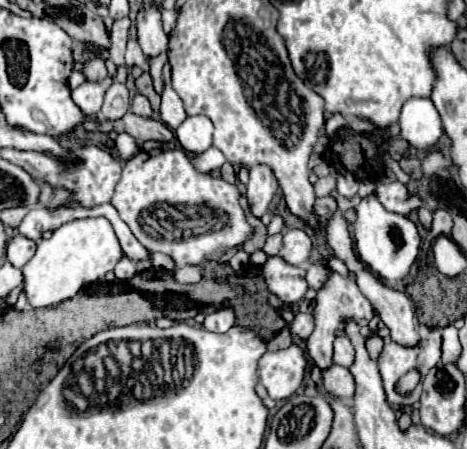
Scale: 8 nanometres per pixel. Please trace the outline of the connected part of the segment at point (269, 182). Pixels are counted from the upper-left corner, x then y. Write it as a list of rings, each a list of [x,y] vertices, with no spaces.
[[[256,165],[250,169],[250,181],[248,181],[246,199],[250,205],[250,211],[254,217],[262,217],[268,211],[268,205],[278,189],[278,183],[274,179],[274,173],[266,165]]]

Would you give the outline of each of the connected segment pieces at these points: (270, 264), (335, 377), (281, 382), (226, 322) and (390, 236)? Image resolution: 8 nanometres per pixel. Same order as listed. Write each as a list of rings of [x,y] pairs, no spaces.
[[[274,255],[262,265],[262,273],[268,285],[268,291],[280,301],[294,303],[300,301],[308,289],[306,271],[294,265],[288,265],[282,257]]]
[[[332,363],[326,371],[322,371],[322,385],[326,393],[338,399],[350,399],[354,395],[354,379],[346,367]]]
[[[290,345],[288,349],[264,353],[258,361],[258,377],[270,399],[284,401],[302,385],[306,367],[308,359],[304,351],[298,345]]]
[[[224,307],[220,311],[210,313],[204,319],[202,325],[204,325],[204,329],[208,329],[212,333],[226,333],[234,325],[234,311],[232,311],[232,307]]]
[[[374,193],[364,197],[356,211],[358,219],[354,223],[354,241],[360,261],[364,261],[378,277],[386,279],[388,283],[408,277],[410,267],[416,263],[420,253],[420,235],[416,225],[406,215],[386,211]]]

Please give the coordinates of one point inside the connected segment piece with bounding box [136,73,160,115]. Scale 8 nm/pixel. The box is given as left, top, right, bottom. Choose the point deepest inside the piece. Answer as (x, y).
(144, 84)

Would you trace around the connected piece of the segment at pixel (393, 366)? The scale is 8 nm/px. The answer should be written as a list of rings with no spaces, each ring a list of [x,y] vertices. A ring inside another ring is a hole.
[[[428,329],[424,331],[420,345],[414,349],[402,347],[394,341],[386,343],[384,349],[380,351],[380,361],[378,361],[378,369],[384,381],[384,391],[386,391],[386,399],[390,405],[398,405],[398,407],[412,407],[418,399],[420,399],[420,391],[422,385],[418,385],[412,393],[408,395],[400,395],[396,391],[396,381],[412,371],[418,369],[420,375],[424,377],[428,373],[430,367],[434,367],[440,361],[440,345],[442,345],[442,337],[440,337],[440,329]]]

